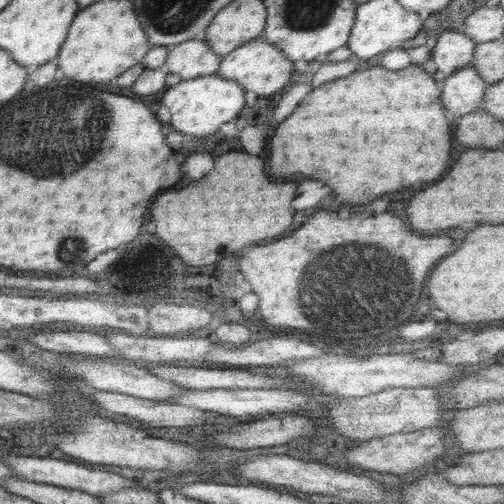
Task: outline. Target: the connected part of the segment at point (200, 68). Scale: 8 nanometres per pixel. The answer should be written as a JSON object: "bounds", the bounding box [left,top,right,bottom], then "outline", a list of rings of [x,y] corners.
{"bounds":[161,37,221,80],"outline":[[[199,37],[172,45],[166,62],[161,67],[164,72],[180,76],[181,80],[190,80],[201,76],[214,75],[220,66],[221,57],[208,43]]]}

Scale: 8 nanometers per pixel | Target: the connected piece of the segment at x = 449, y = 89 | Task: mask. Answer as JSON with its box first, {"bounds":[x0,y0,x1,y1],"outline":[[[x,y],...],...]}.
{"bounds":[440,66,487,122],"outline":[[[471,66],[461,68],[440,83],[441,98],[450,122],[480,108],[487,82]]]}

